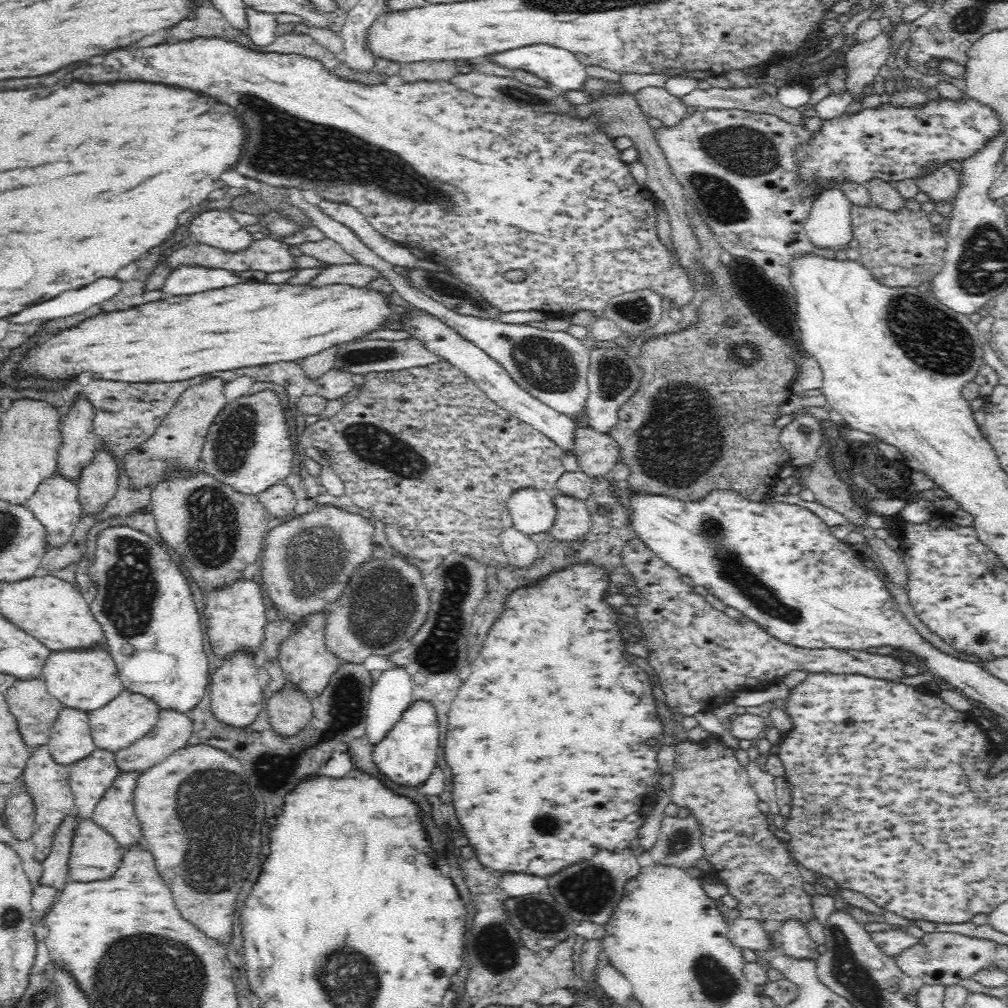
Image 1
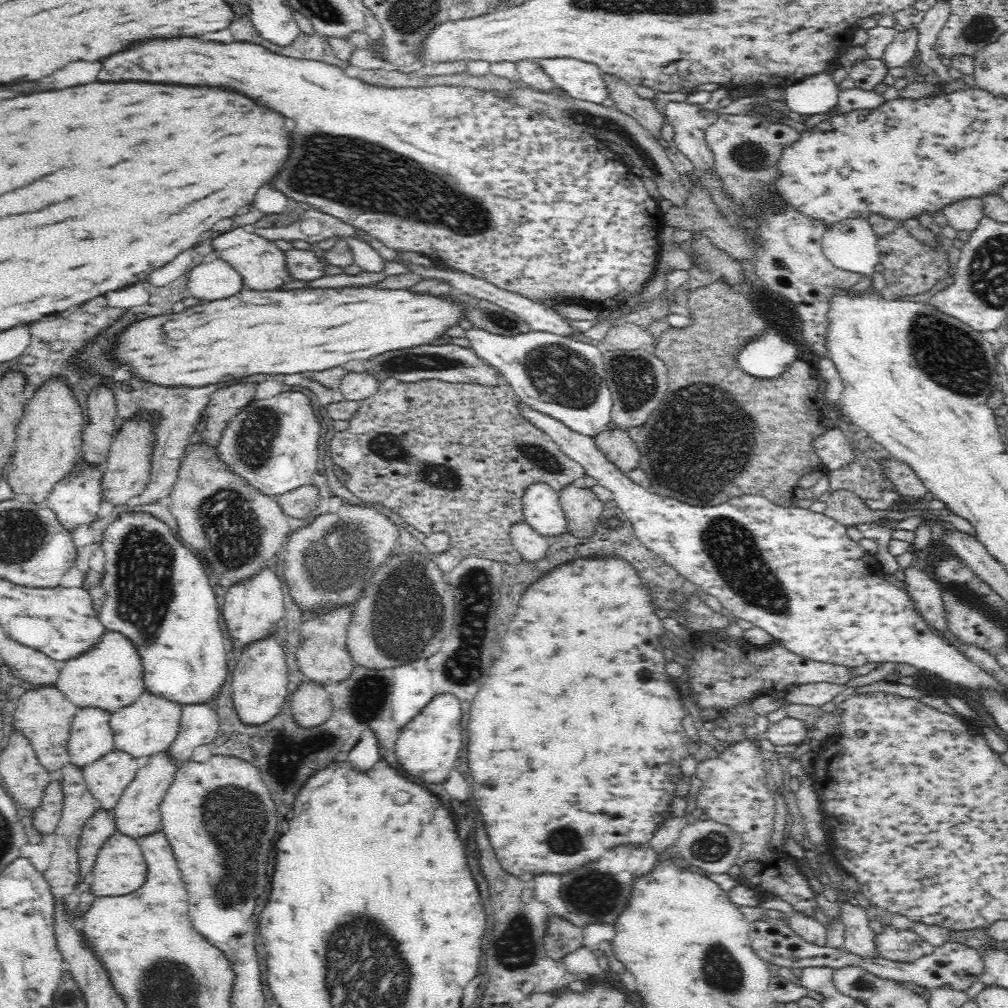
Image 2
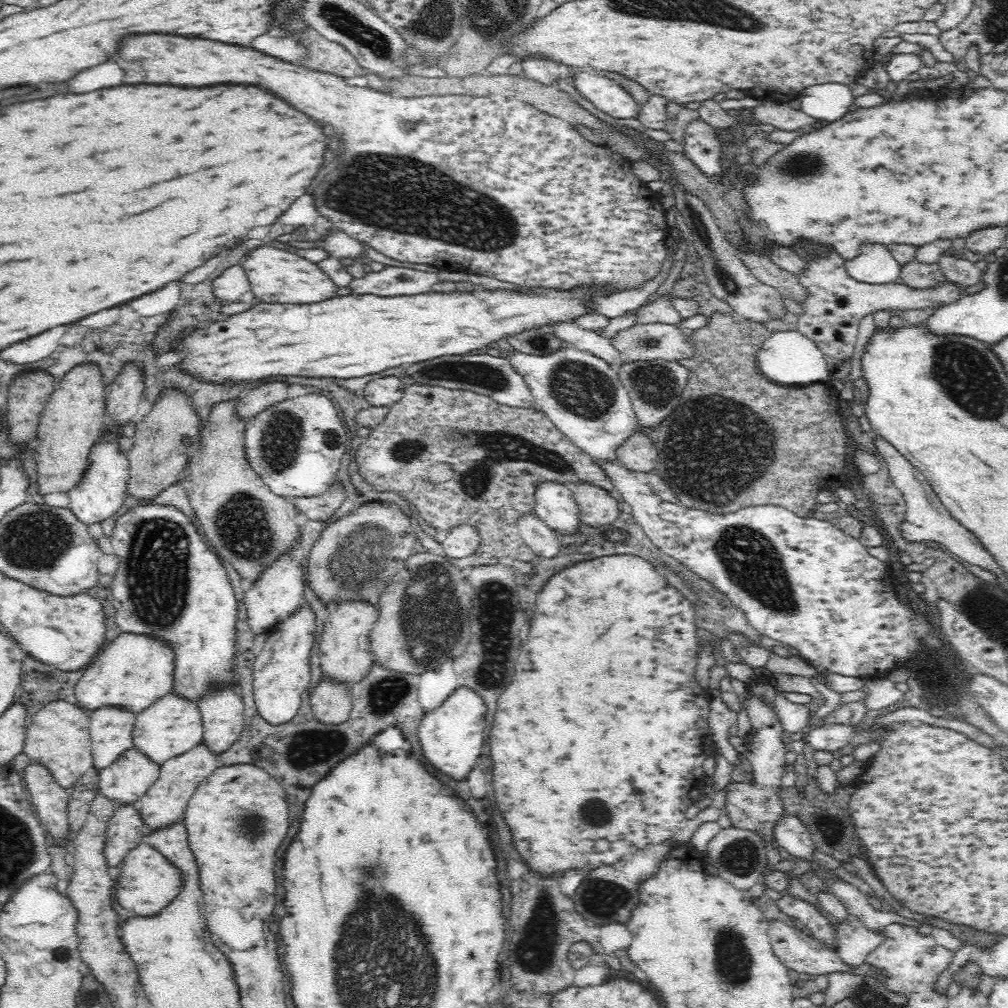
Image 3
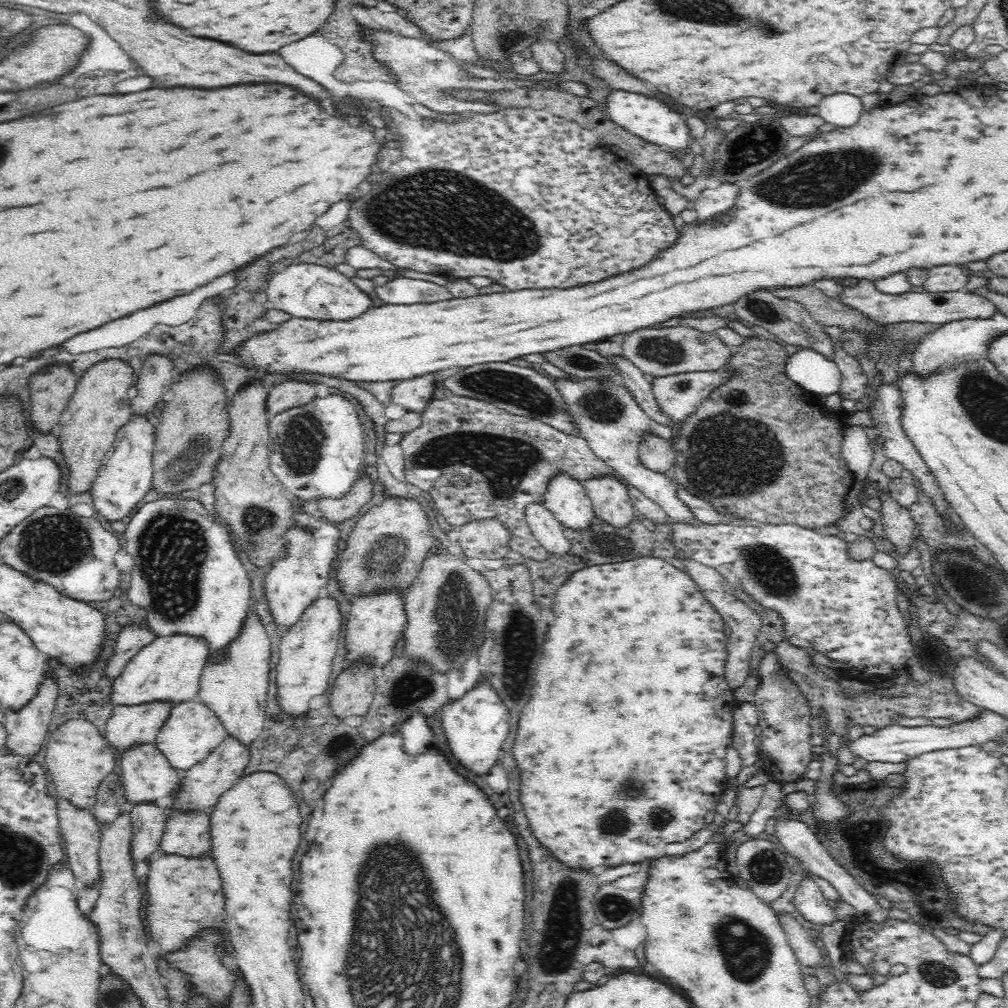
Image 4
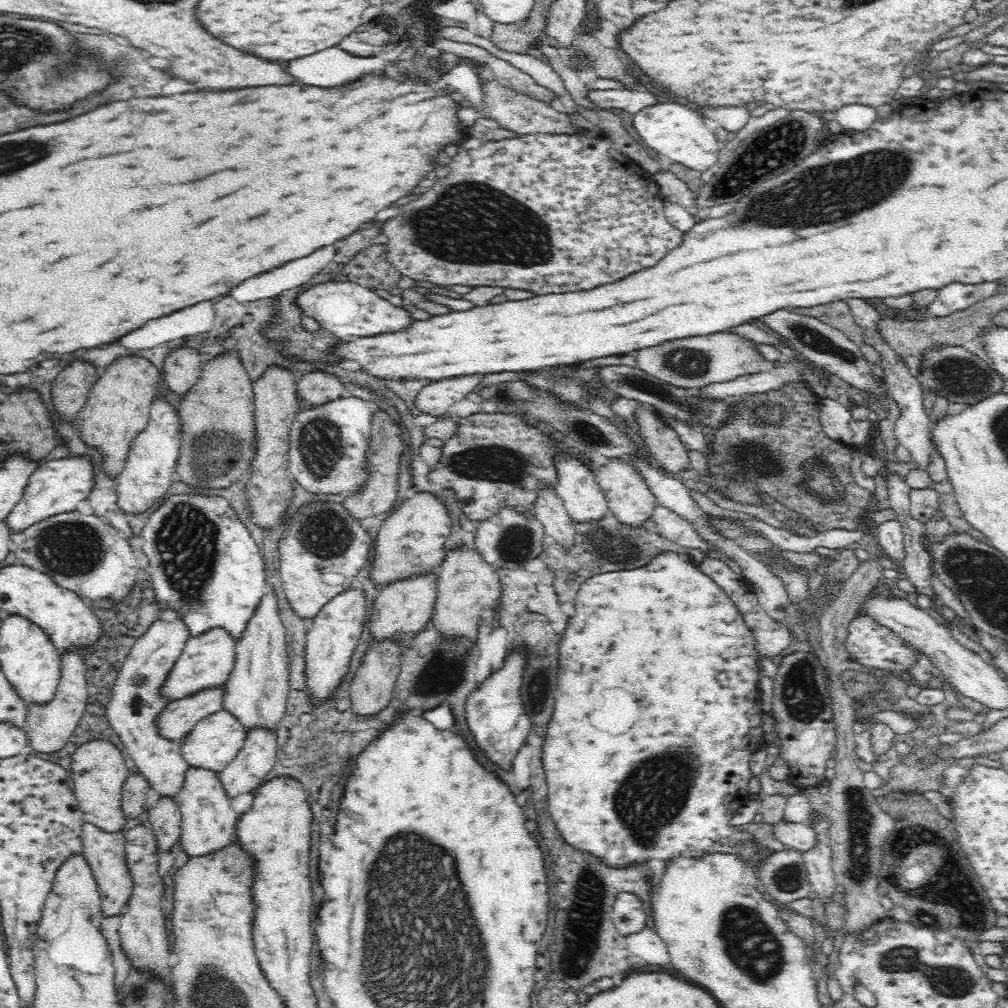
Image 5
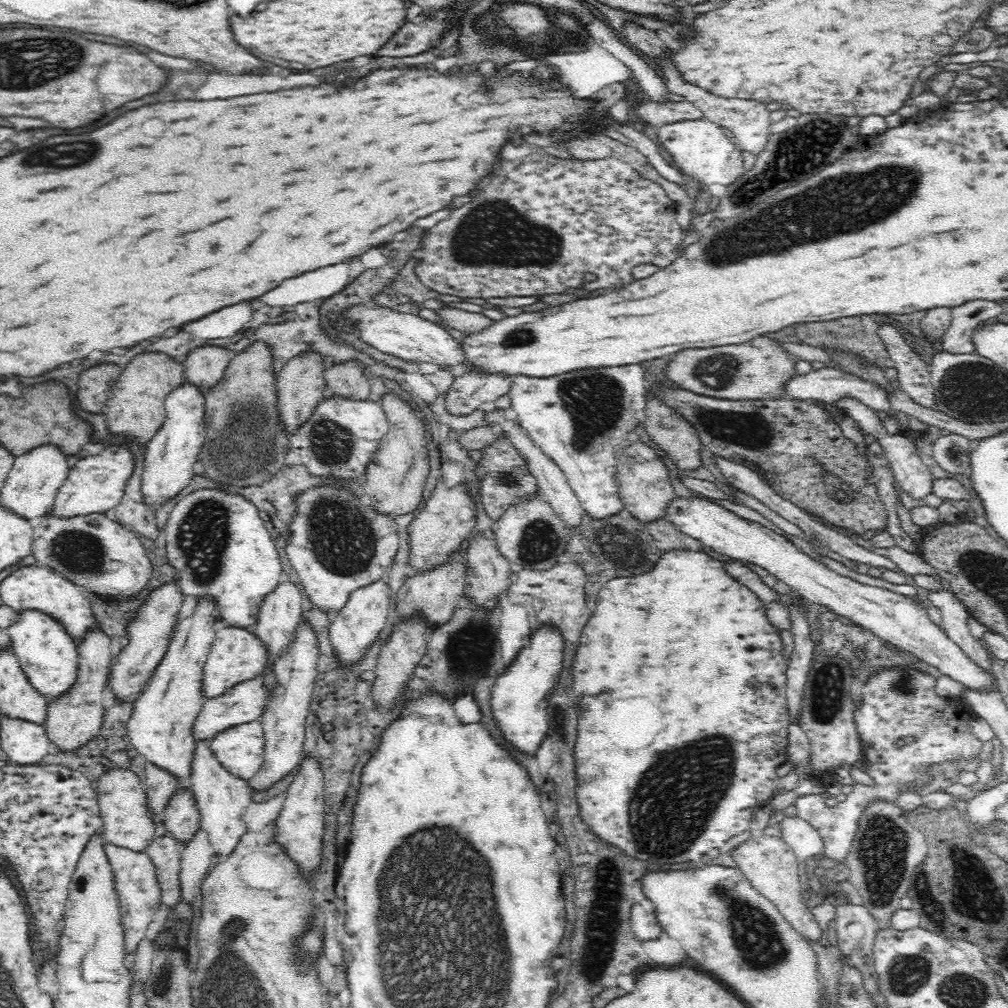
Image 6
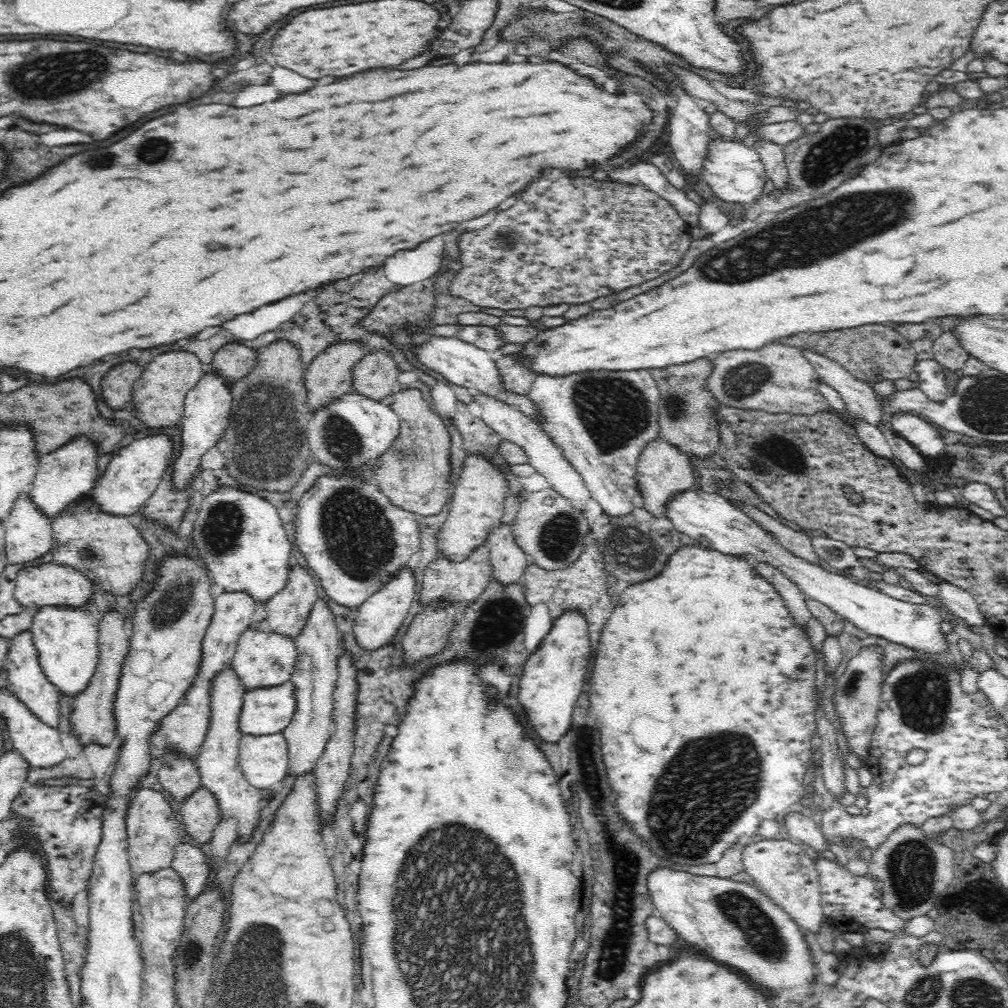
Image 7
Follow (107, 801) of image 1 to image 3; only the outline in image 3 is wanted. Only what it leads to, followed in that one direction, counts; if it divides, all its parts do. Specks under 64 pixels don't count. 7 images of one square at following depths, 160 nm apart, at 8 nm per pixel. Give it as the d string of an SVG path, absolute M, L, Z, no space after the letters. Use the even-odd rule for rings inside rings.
M198 744L175 757L167 758L159 765L156 780L146 787L145 793L130 803L142 821L144 836L180 821L185 802L190 798L197 782L210 776L209 772L218 767L219 755Z

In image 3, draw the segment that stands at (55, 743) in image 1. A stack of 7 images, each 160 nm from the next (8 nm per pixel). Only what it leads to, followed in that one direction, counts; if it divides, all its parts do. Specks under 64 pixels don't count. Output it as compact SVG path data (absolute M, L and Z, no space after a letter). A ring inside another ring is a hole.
M117 707L89 711L88 734L94 770L107 767L122 753L131 750L131 728L135 712Z

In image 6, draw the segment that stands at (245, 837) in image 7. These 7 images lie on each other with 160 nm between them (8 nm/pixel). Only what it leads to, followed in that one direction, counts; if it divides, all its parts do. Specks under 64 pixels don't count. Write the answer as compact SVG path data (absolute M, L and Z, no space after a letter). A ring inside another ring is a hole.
M200 740L195 746L191 768L191 776L187 788L195 802L195 808L199 816L197 832L206 838L211 852L216 857L225 857L239 843L239 838L247 830L242 819L246 807L252 802L252 790L246 786L242 778L230 775L221 764L209 752L209 744L206 740Z

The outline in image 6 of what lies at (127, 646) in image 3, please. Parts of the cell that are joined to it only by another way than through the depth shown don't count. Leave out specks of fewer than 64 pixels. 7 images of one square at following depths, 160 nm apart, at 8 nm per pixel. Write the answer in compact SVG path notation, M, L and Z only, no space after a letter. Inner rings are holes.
M220 626L214 632L214 639L207 648L201 677L199 678L199 693L204 699L222 694L227 688L237 682L254 679L260 676L265 663L265 650L252 635L250 629Z

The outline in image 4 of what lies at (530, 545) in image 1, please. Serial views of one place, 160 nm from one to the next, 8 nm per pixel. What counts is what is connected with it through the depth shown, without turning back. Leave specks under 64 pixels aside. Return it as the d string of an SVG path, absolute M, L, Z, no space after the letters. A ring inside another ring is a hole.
M542 504L529 505L525 510L525 518L529 531L546 553L556 556L569 555L571 543L564 536L565 528Z

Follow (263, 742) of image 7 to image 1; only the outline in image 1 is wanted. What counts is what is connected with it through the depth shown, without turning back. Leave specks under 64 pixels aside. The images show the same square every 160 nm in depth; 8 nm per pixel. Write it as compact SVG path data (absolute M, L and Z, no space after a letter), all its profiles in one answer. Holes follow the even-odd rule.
M122 689L101 707L89 710L87 713L87 732L96 748L115 751L129 745L134 739L145 735L155 723L160 708L146 697Z

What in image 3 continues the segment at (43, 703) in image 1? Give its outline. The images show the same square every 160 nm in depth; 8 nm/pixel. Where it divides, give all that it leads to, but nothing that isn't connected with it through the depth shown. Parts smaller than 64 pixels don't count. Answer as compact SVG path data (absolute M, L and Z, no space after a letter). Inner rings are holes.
M52 700L42 704L34 714L23 732L24 751L31 760L42 763L60 786L68 789L73 786L84 772L94 771L89 751L88 734L89 713L66 700Z

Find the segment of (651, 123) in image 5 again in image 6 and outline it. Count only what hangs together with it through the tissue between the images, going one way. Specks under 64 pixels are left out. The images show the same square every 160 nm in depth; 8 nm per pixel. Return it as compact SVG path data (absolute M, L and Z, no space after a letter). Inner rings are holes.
M704 116L691 119L676 119L673 123L660 123L655 126L656 138L672 158L674 166L680 166L683 172L696 178L704 185L728 183L741 177L744 170L744 158L735 141L729 139L720 128Z

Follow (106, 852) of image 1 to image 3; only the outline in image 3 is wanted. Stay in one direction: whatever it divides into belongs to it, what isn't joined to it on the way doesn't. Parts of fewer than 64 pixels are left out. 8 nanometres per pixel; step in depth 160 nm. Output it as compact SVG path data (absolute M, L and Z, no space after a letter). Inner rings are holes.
M143 840L127 850L117 864L118 876L113 880L113 900L138 915L157 913L179 887L179 872Z

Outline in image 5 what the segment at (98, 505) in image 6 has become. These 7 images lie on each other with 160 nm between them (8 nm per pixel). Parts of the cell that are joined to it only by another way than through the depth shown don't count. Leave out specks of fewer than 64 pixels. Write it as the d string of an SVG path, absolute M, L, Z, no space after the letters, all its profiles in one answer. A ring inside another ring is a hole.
M59 455L52 456L51 460L46 462L38 461L37 467L27 476L20 502L14 504L12 512L8 512L8 516L2 522L6 525L8 533L14 534L23 532L28 526L54 514L76 511L78 503L88 499L95 486L95 480L94 461L87 456Z

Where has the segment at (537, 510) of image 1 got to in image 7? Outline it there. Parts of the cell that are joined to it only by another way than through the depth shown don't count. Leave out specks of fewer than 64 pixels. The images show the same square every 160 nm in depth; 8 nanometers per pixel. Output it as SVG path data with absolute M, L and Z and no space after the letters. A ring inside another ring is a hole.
M649 369L538 375L524 395L529 398L539 429L574 467L590 499L602 508L604 515L630 514L638 496L635 462L642 447L658 438L659 388Z

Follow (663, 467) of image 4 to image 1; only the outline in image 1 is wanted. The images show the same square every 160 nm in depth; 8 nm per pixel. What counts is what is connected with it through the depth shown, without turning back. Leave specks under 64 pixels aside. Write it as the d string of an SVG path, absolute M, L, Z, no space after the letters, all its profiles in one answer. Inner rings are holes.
M580 423L573 430L573 455L582 474L599 479L607 477L619 460L617 444L607 433L594 432Z

